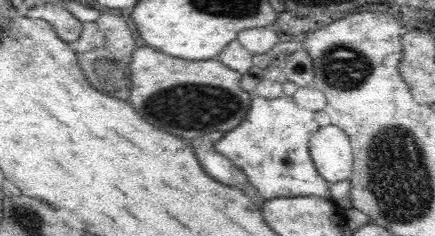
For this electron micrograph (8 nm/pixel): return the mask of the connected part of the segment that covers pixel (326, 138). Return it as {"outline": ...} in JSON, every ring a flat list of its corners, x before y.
{"outline":[[333,124,320,127,312,135,308,147,316,171,328,185,351,176,354,156,350,140,341,128]]}

